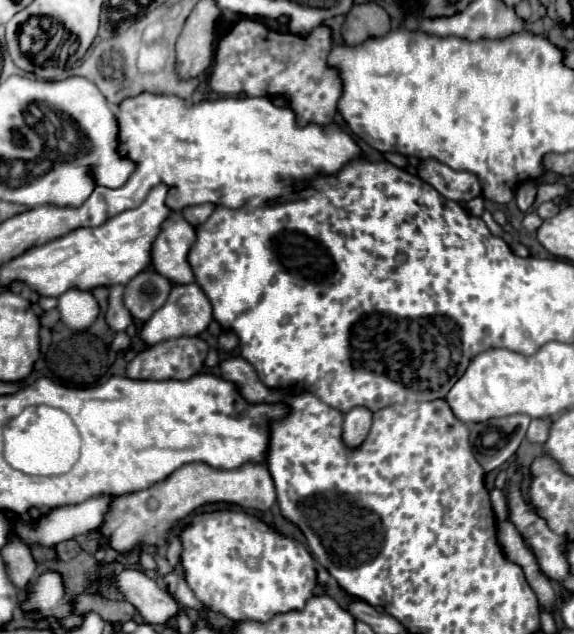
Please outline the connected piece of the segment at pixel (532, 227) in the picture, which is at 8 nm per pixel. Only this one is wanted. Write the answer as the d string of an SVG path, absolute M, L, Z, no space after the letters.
M529 211L527 215L525 215L525 219L523 219L523 227L529 231L529 233L535 233L539 227L541 227L541 217L535 213L535 211Z

